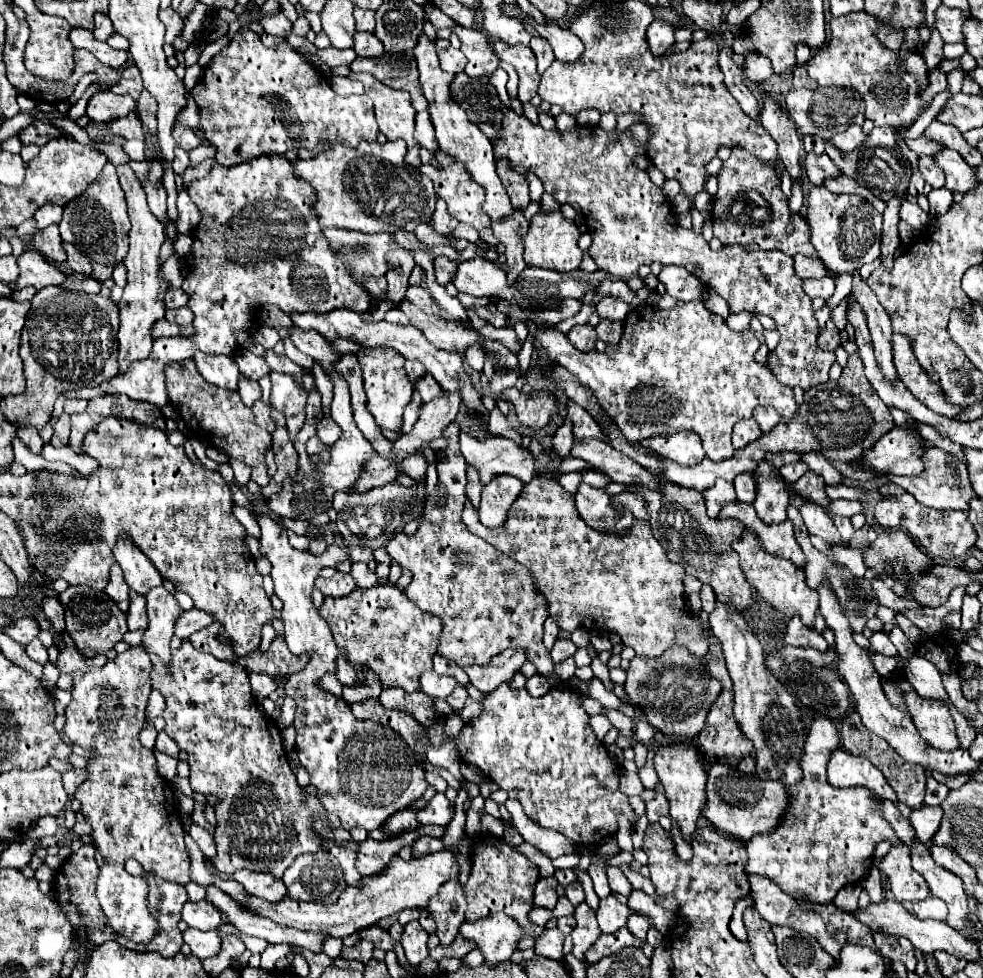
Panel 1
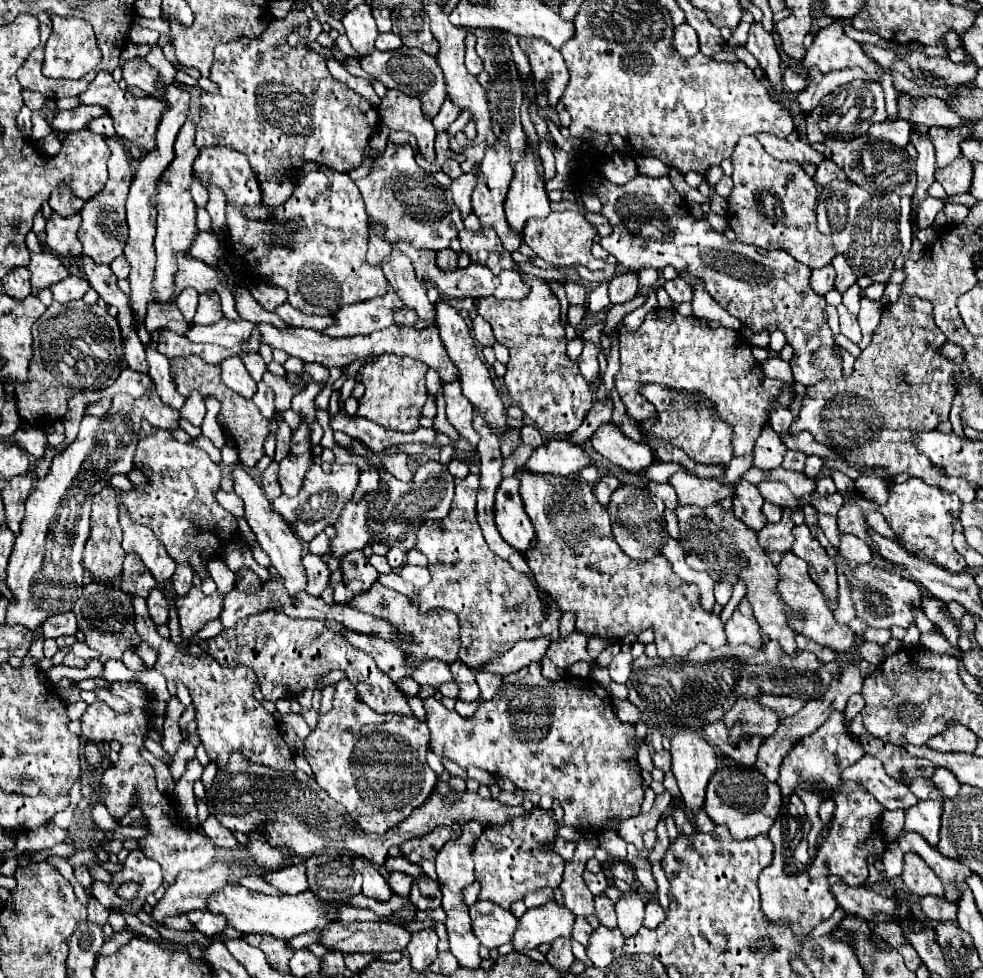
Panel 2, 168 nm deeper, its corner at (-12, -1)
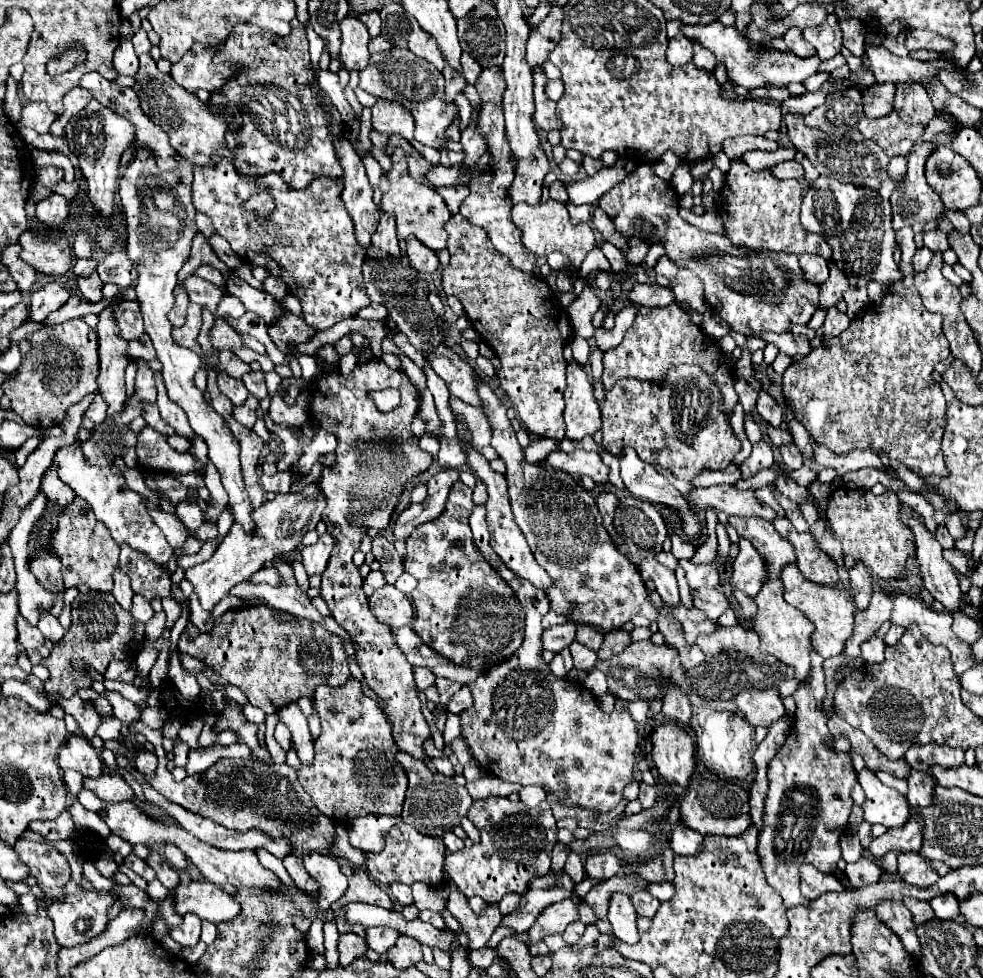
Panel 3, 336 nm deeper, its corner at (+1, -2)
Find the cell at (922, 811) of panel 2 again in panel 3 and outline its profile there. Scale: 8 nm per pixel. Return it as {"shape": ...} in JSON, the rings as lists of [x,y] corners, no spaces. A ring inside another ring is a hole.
{"shape":[[[913,819],[899,829],[887,829],[881,837],[873,839],[869,853],[873,857],[883,857],[889,851],[919,851],[921,849],[921,821]]]}

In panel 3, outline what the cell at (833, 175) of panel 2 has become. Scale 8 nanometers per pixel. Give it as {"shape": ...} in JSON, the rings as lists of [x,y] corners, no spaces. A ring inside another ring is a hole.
{"shape":[[[785,161],[779,163],[775,167],[769,167],[769,171],[777,177],[777,179],[797,179],[803,181],[803,167],[797,161]]]}

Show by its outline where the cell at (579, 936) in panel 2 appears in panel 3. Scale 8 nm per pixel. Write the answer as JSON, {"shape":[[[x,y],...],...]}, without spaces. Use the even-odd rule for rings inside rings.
{"shape":[[[581,921],[577,923],[571,923],[565,931],[563,931],[563,939],[567,945],[575,945],[581,937],[583,937],[583,931],[585,931],[585,925]]]}

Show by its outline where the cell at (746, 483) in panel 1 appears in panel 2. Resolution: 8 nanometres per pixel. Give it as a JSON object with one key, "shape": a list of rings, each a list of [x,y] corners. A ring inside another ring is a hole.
{"shape":[[[760,482],[758,492],[766,502],[772,502],[778,506],[790,506],[790,508],[798,506],[798,498],[788,490],[784,482]]]}

